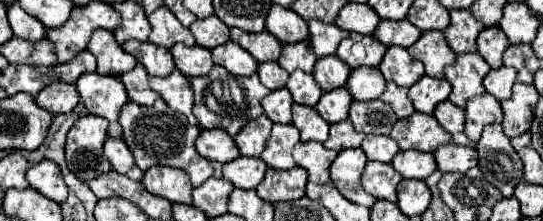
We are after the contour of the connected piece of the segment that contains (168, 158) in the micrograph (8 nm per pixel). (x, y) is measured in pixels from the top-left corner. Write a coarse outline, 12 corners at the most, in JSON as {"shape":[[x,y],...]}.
{"shape":[[127,101],[119,123],[141,171],[171,165],[197,187],[213,175],[195,149],[199,127]]}

